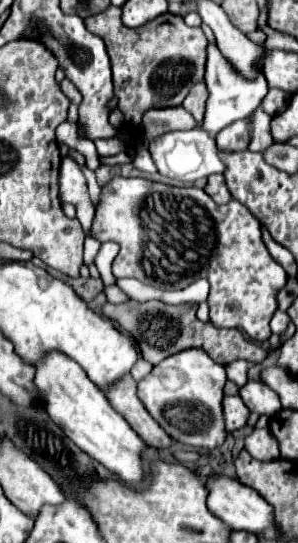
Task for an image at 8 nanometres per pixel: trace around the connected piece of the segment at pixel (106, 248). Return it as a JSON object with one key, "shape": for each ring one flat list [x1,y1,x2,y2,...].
{"shape":[[107,241,107,243,101,243,101,249,99,249,97,257,95,257,95,265,97,265,97,269,99,269,101,279,103,279,105,285,115,283,115,277,113,277,113,273,111,273,111,263,113,263,113,259,117,257,117,251,119,251,117,243,109,243,109,241]]}

